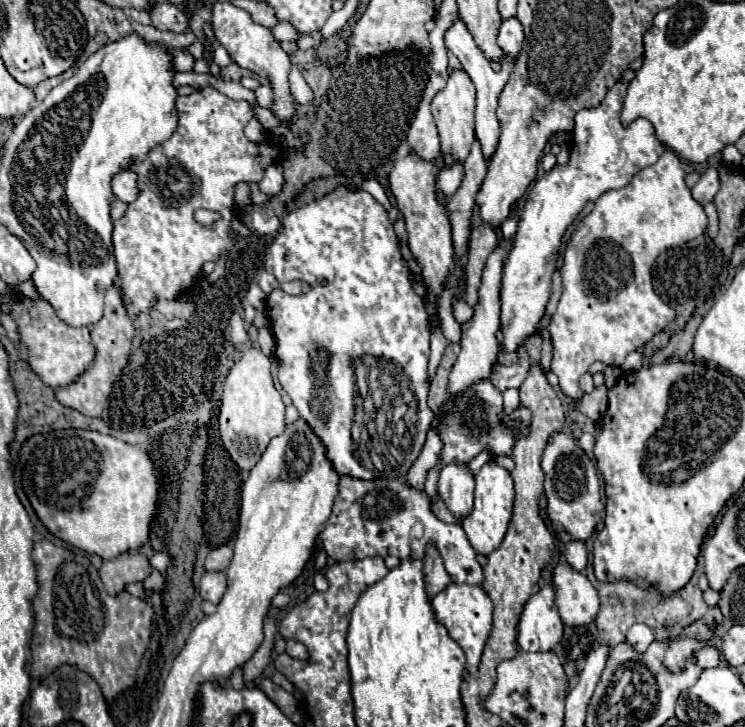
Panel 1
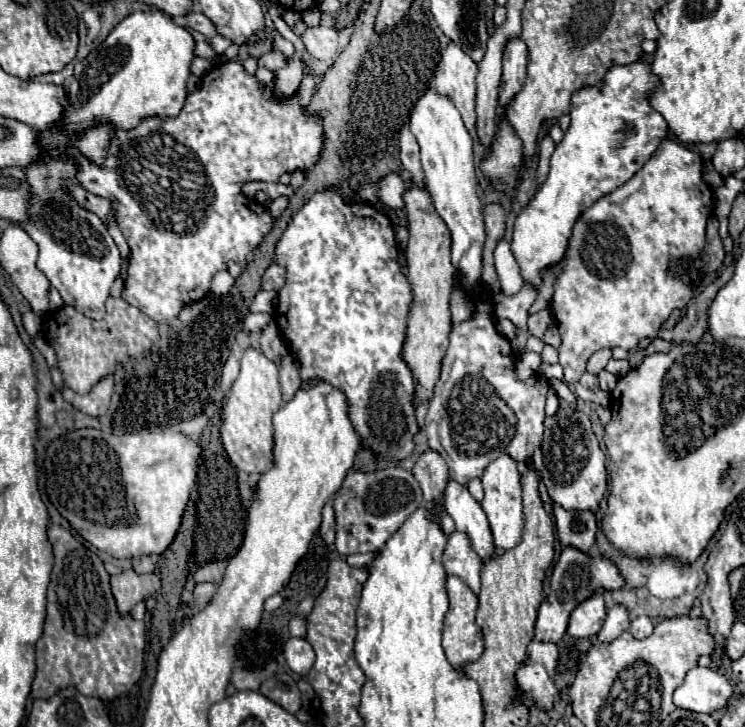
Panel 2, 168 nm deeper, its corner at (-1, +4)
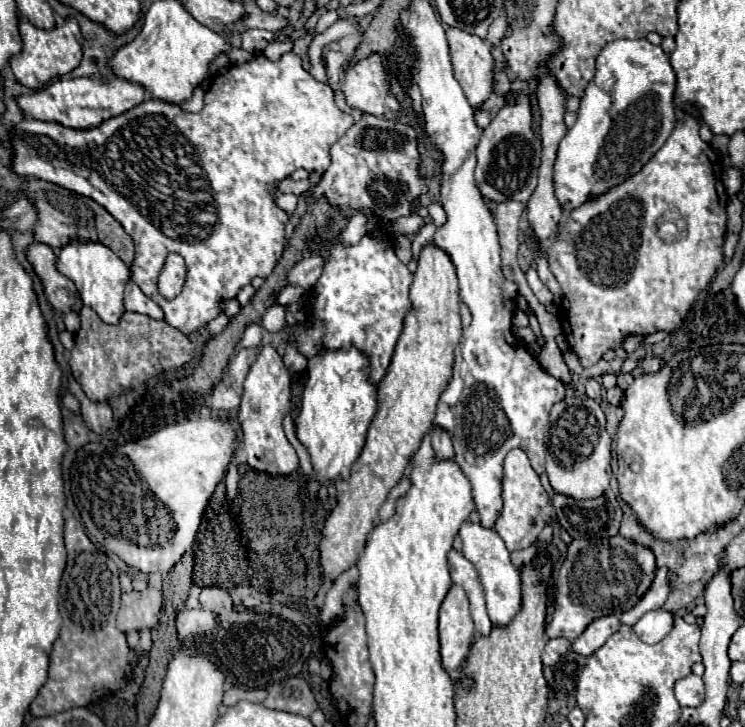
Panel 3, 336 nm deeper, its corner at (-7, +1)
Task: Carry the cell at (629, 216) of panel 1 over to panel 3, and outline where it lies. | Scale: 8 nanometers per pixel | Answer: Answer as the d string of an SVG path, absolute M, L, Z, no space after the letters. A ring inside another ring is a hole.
M685 115L677 121L673 133L669 135L669 139L665 141L665 145L653 155L653 159L633 177L629 177L625 183L609 189L607 193L599 195L599 197L593 197L589 199L587 203L583 203L579 209L571 211L565 227L561 229L561 233L557 233L553 239L549 239L549 243L545 245L545 255L547 255L547 261L549 261L549 269L551 273L555 275L555 279L559 281L561 285L561 291L563 291L563 311L565 311L565 319L571 323L571 325L565 325L565 335L567 335L567 343L571 347L571 351L579 357L581 361L581 367L591 367L595 365L601 355L609 349L619 349L623 345L623 341L629 337L629 335L651 335L659 329L665 329L665 331L673 331L681 319L687 315L691 303L697 299L697 295L701 291L705 291L713 279L713 275L717 273L717 265L723 263L723 233L725 233L725 207L727 207L727 193L723 189L723 183L721 183L721 177L715 169L715 157L709 159L709 145L699 137L699 123L691 117L691 115ZM669 205L675 205L679 209L679 215L685 219L687 223L687 229L683 233L681 239L673 241L673 243L665 243L657 237L657 219L663 217L663 213L669 209Z

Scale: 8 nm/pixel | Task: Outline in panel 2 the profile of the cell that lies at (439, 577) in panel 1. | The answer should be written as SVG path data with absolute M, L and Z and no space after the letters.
M431 448L427 452L423 452L413 466L413 476L423 490L427 508L431 508L435 502L441 500L441 494L447 486L449 472L447 472L447 464L439 452L435 452Z

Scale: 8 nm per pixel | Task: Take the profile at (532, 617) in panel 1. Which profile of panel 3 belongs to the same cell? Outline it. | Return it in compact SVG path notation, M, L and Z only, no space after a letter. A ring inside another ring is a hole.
M621 535L613 537L613 549L609 539L575 539L569 545L567 557L559 569L555 597L557 609L545 629L545 635L549 639L563 637L575 641L593 619L631 609L649 589L653 577L655 555L647 547L633 545ZM585 603L591 603L591 607L587 607Z

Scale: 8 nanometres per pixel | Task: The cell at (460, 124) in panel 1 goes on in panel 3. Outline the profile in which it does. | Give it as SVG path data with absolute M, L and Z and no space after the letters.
M501 15L497 17L491 27L489 27L489 33L487 33L487 39L481 41L479 37L471 35L471 33L465 33L461 29L449 29L447 31L447 43L449 43L449 53L451 53L451 65L453 65L453 73L455 73L455 79L459 81L469 105L473 109L479 109L493 93L493 59L491 59L491 45L497 45L505 31L507 31L507 17Z

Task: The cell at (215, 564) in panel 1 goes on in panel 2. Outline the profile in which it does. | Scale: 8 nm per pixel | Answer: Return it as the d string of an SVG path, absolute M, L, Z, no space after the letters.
M209 562L205 564L203 568L199 568L195 574L193 574L193 580L195 584L201 584L201 582L211 582L215 586L219 586L219 582L223 580L223 574L225 574L225 562Z

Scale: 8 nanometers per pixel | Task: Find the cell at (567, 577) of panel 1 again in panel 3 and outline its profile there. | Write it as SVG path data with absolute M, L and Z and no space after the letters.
M607 615L607 617L599 617L595 621L591 621L591 625L587 625L587 629L581 633L581 637L577 637L573 641L573 651L579 655L591 655L593 651L597 651L609 635L613 635L617 629L621 627L617 615Z

